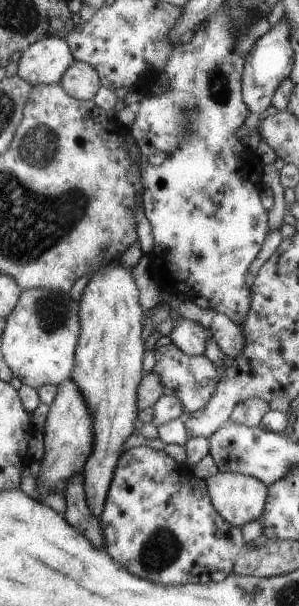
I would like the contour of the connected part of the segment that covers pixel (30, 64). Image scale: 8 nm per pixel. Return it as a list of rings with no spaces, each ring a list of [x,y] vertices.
[[[45,37],[22,51],[17,74],[33,86],[60,84],[75,61],[72,46],[65,38]]]

